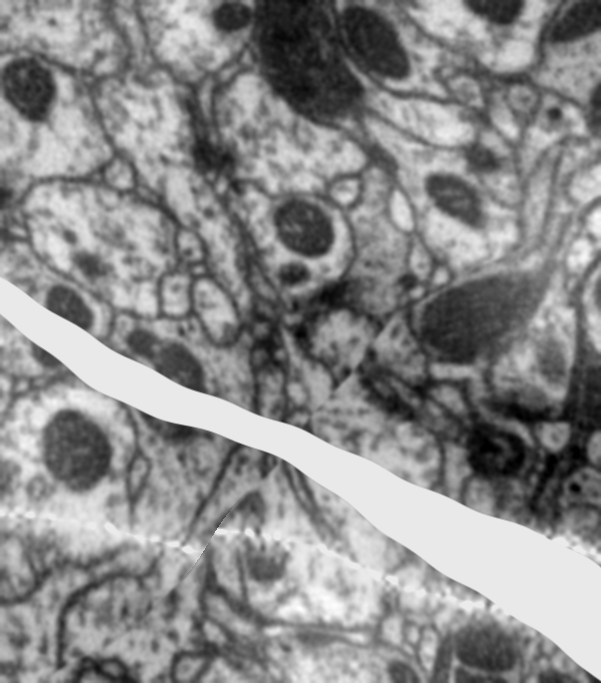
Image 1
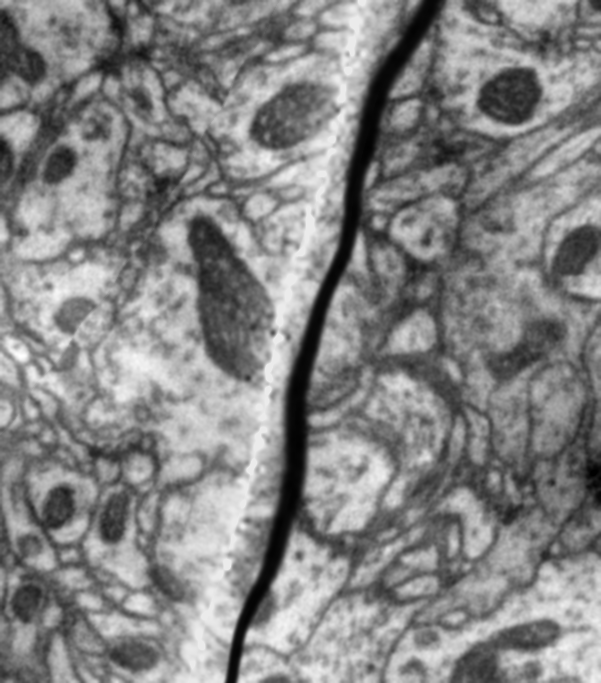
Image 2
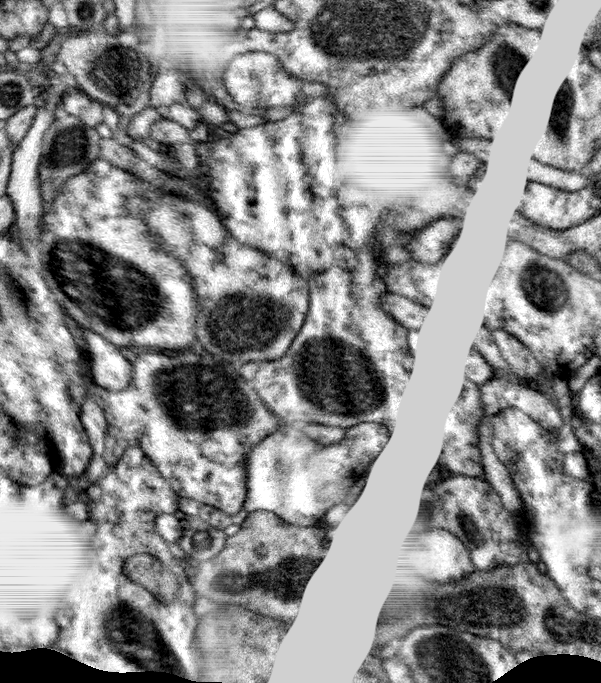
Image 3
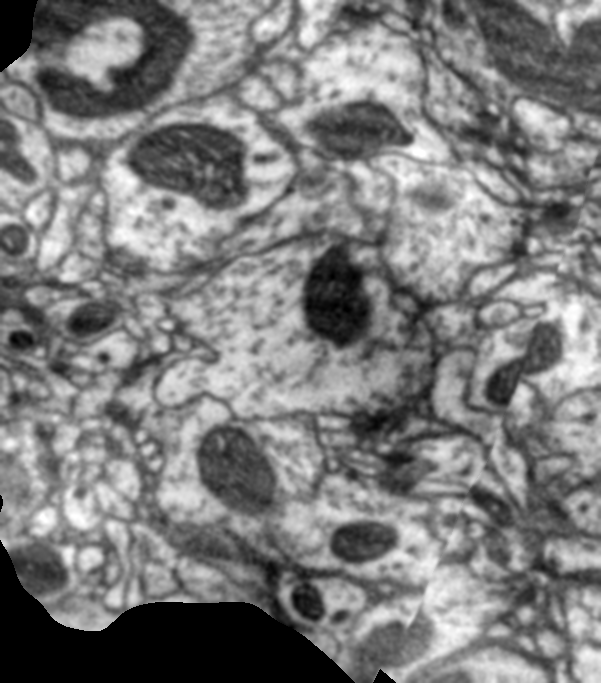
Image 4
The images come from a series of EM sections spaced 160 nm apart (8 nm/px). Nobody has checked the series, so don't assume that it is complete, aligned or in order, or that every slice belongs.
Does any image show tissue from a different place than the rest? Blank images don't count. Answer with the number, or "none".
none

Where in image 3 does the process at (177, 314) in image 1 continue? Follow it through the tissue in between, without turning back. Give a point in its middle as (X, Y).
(497, 392)

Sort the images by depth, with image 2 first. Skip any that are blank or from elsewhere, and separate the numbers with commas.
2, 4, 3, 1

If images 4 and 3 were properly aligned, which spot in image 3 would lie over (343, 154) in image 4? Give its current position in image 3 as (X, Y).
(234, 374)

